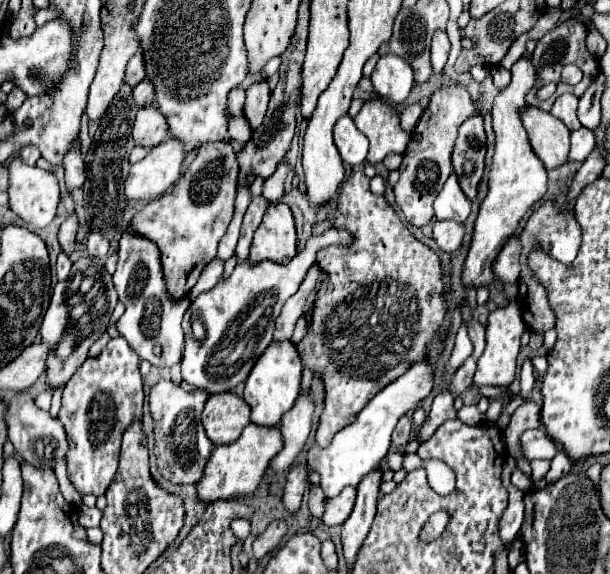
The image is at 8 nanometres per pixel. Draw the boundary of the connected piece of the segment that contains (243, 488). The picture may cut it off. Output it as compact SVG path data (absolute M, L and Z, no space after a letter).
M248 424L242 436L226 446L216 446L212 456L204 468L200 482L196 484L198 500L204 504L212 504L216 500L226 500L238 494L252 494L270 468L270 460L282 450L282 434L278 428L264 428L256 424Z

